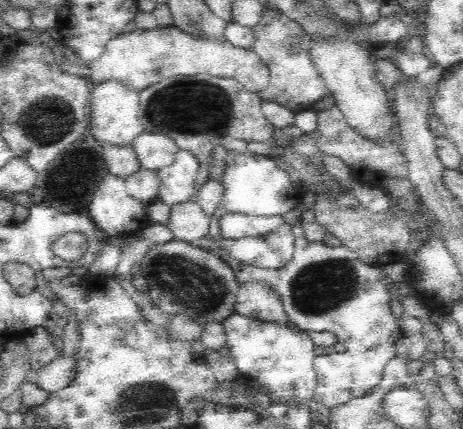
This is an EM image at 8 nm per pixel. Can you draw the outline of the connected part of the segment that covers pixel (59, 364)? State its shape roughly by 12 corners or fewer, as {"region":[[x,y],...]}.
{"region":[[60,353],[31,379],[51,394],[70,385],[75,359]]}

